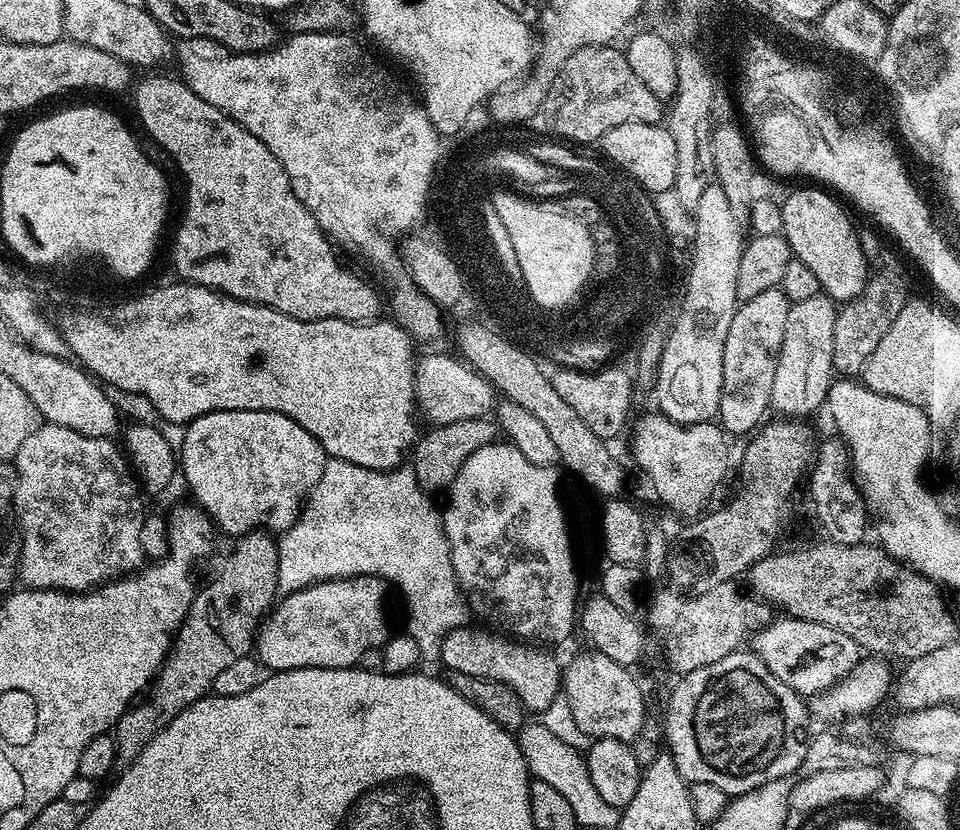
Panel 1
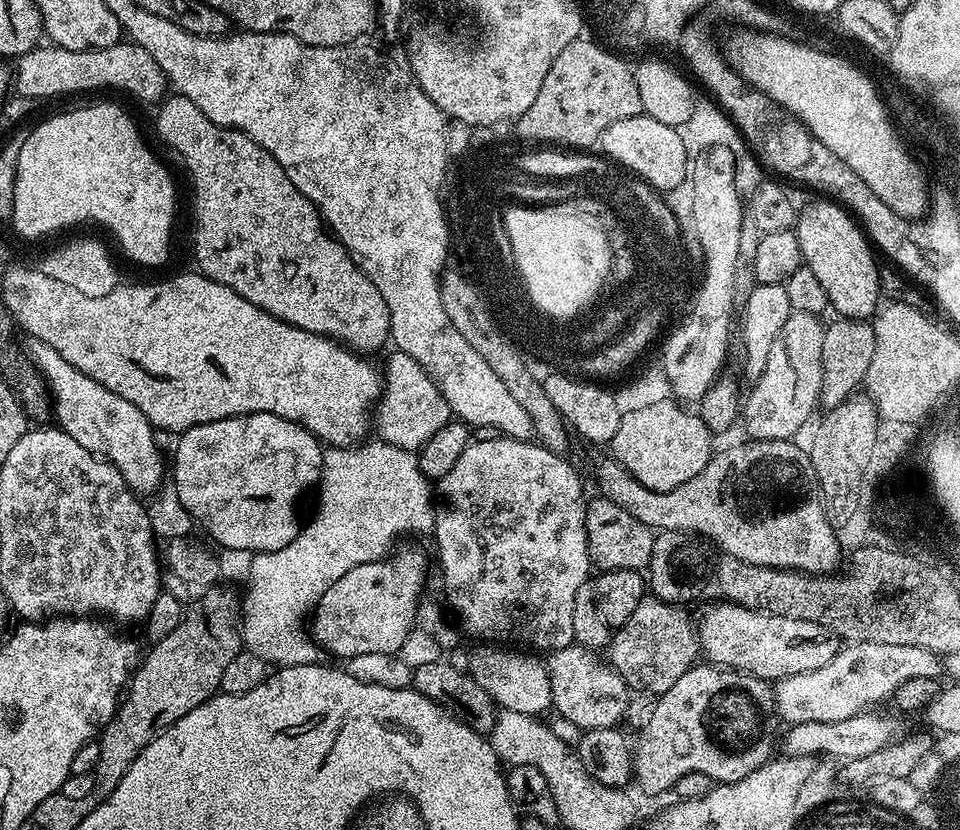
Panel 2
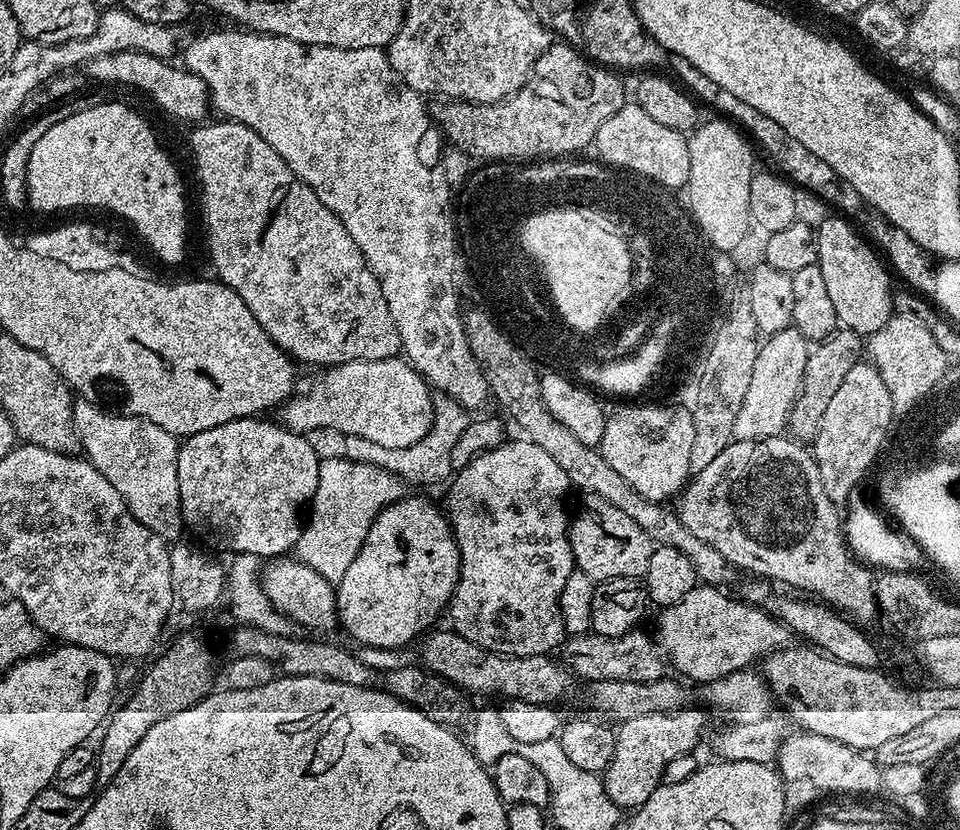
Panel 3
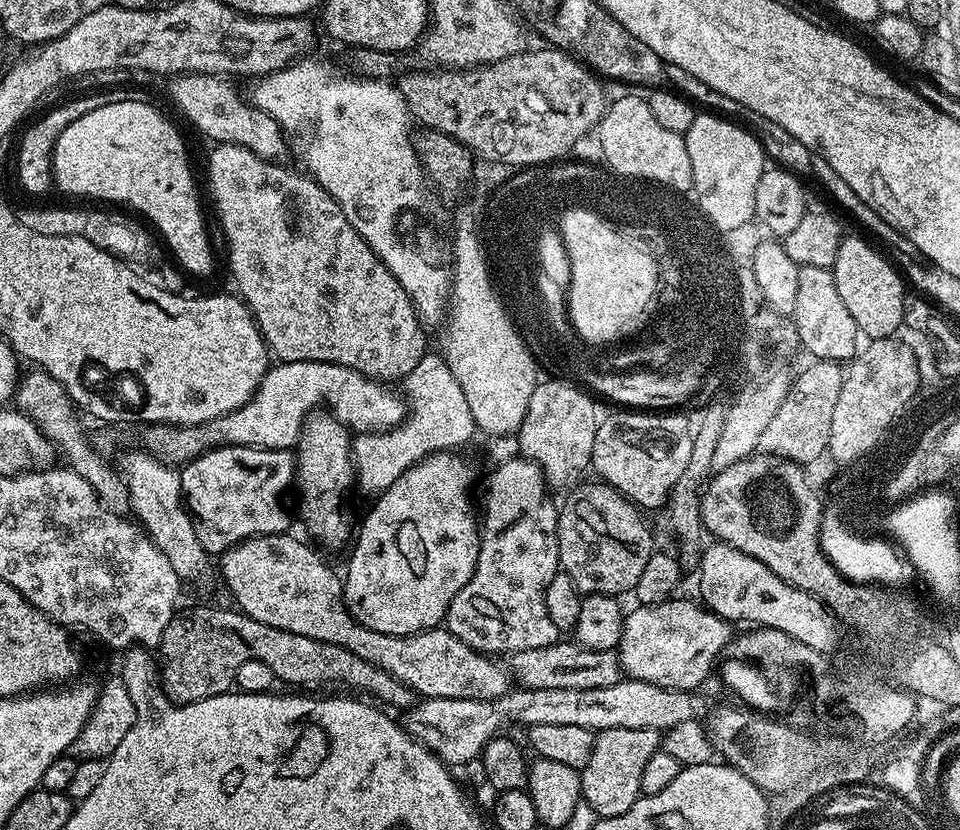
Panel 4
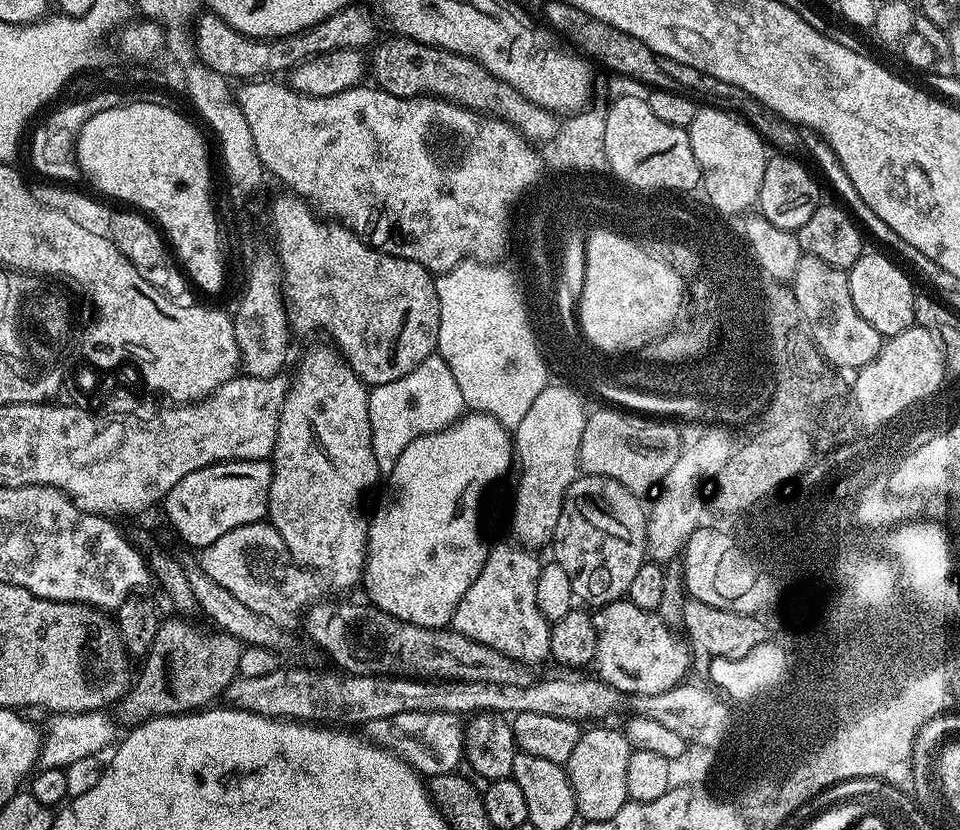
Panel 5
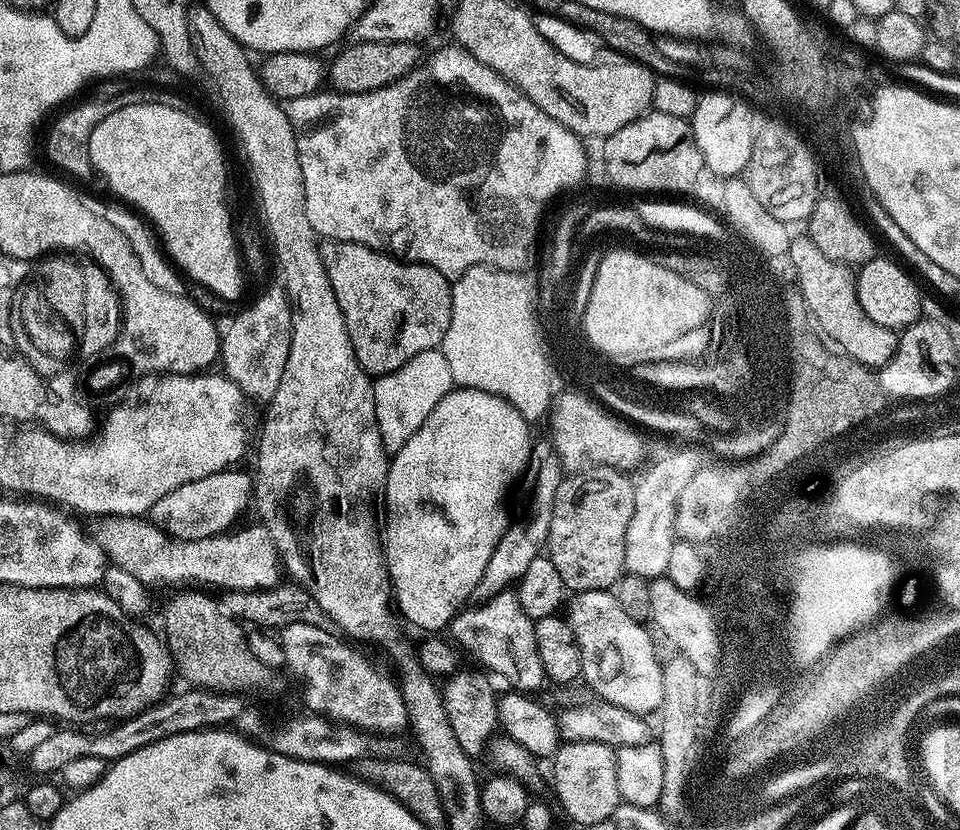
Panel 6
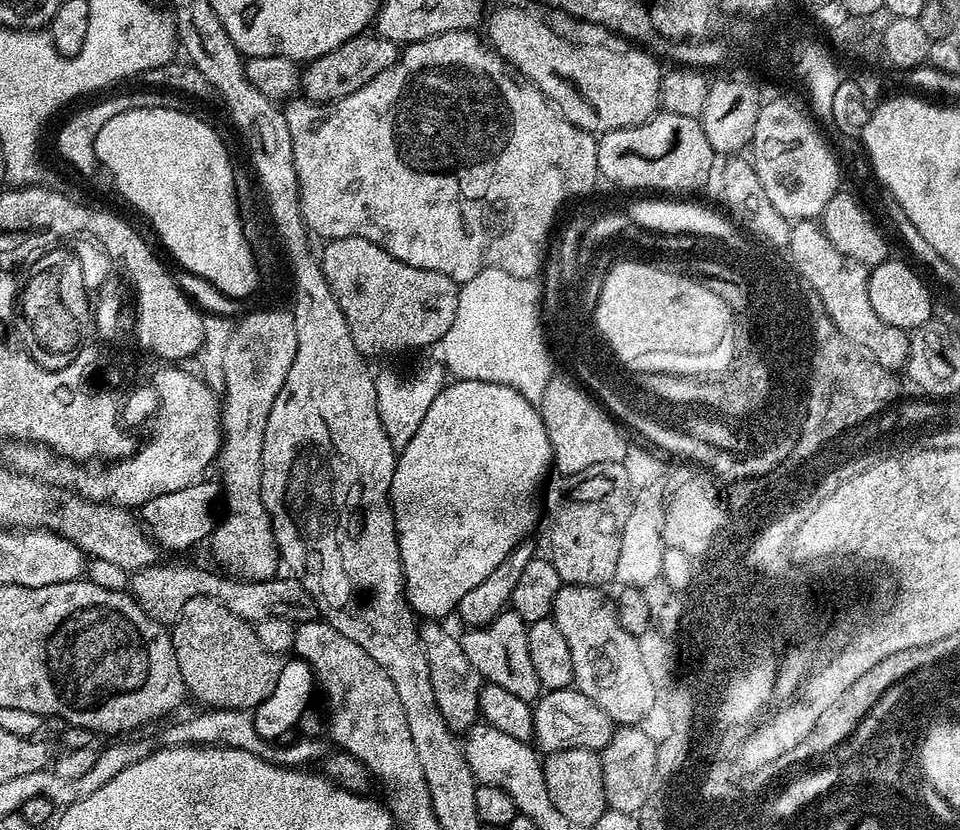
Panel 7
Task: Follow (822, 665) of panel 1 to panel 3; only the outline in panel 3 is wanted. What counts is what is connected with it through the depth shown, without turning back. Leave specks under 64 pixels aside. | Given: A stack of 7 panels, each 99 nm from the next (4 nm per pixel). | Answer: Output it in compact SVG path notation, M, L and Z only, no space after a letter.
M697 583L686 598L667 605L657 618L654 631L654 639L667 663L689 676L689 681L705 682L732 671L751 669L755 660L763 661L769 652L789 643L786 625L755 604L740 600L727 596L719 587Z

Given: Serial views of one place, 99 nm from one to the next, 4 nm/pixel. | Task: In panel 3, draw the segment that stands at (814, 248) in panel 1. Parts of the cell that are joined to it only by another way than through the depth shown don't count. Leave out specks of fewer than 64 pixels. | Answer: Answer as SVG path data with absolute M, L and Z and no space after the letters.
M828 220L819 225L816 234L816 255L830 302L834 302L836 319L845 329L864 338L882 330L894 315L889 269L869 244L844 220Z

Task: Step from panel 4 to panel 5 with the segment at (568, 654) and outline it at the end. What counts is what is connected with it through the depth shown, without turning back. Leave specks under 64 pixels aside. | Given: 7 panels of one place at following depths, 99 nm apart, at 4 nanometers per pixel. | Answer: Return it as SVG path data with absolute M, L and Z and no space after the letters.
M317 602L304 613L302 617L302 628L308 631L308 636L314 643L324 648L324 652L337 664L335 667L340 669L343 673L351 674L353 676L370 676L373 674L411 674L416 678L431 678L436 682L463 682L469 684L470 682L482 682L483 684L501 684L502 686L530 686L534 683L534 676L532 676L533 669L529 665L518 662L514 658L510 658L506 654L502 654L498 650L494 650L490 646L482 646L482 642L474 642L470 638L466 638L460 632L453 630L451 627L447 628L423 628L422 626L414 626L410 622L402 622L398 618L394 618L390 614L381 612L375 606L367 606L368 608L359 608L356 604L324 604L325 602Z

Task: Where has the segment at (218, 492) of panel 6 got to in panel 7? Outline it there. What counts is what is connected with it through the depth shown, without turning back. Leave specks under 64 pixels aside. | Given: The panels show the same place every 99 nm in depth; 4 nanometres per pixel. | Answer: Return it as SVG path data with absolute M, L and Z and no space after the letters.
M204 478L182 490L174 490L174 494L158 494L158 498L150 498L150 502L140 505L138 509L139 519L148 535L156 541L161 549L169 548L172 552L184 552L187 548L202 543L203 540L205 543L211 537L212 529L218 520L217 513L212 513L215 508L218 508L218 488L215 483L213 484L208 481L208 478Z

